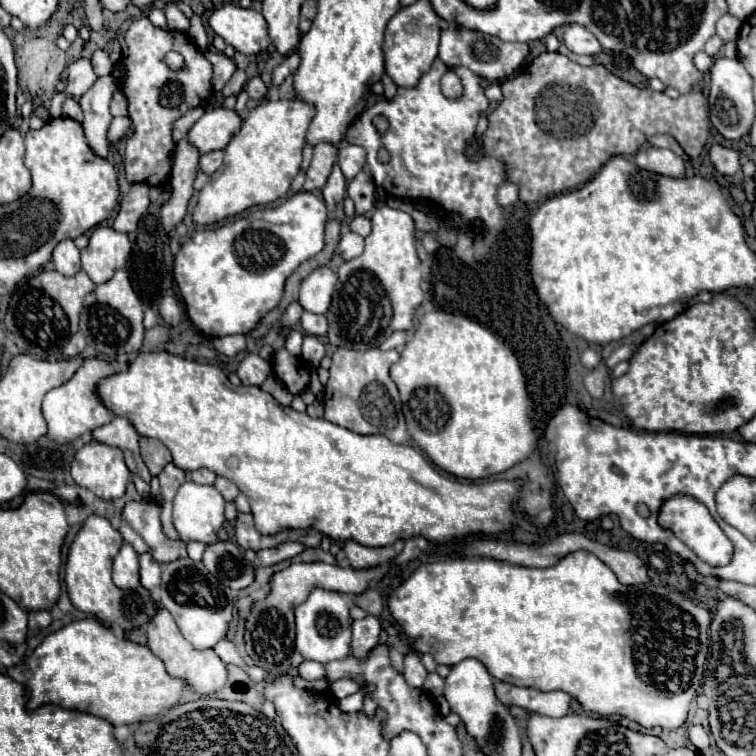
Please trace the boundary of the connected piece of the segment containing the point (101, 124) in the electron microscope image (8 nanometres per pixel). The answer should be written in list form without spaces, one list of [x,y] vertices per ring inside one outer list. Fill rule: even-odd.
[[[112,75],[98,77],[94,87],[88,93],[84,93],[78,101],[80,109],[84,113],[84,133],[86,133],[88,145],[100,157],[110,155],[110,149],[106,143],[106,131],[112,121],[112,115],[110,115],[108,105],[110,105],[110,99],[116,89],[118,89],[116,77],[112,77]]]

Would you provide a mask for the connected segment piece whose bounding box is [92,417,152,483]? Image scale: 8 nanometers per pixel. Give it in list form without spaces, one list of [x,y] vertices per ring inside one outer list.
[[[114,417],[110,423],[98,427],[92,431],[92,439],[94,441],[102,441],[104,445],[114,445],[118,449],[122,449],[124,453],[124,461],[128,465],[128,469],[140,477],[144,477],[146,483],[150,483],[152,475],[146,469],[142,457],[140,457],[140,449],[138,449],[138,439],[140,435],[134,431],[132,423],[122,419],[122,417]]]

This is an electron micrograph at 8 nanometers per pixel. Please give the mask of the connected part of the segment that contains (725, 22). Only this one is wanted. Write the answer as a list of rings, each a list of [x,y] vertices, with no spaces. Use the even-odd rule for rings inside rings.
[[[722,15],[720,19],[718,19],[718,23],[716,23],[716,35],[724,41],[724,43],[728,43],[728,41],[736,41],[738,39],[738,33],[740,33],[740,25],[742,25],[742,21],[740,19],[736,19],[736,17],[732,17],[732,15]]]

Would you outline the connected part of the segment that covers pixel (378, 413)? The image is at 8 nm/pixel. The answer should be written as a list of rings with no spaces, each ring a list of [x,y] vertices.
[[[336,349],[332,355],[330,379],[324,387],[324,403],[326,403],[324,419],[360,435],[380,433],[388,437],[392,443],[406,443],[410,437],[402,415],[398,387],[388,375],[390,365],[396,363],[398,357],[400,357],[398,351],[394,349],[392,351],[368,349],[364,353],[352,349]]]

